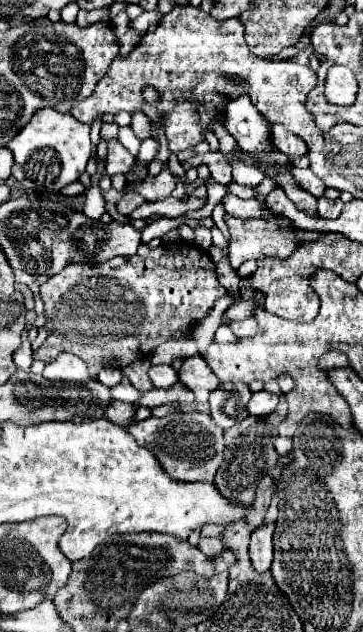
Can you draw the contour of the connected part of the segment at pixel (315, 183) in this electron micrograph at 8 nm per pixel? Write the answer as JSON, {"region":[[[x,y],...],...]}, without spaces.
{"region":[[[289,167],[291,175],[295,177],[295,181],[305,189],[309,191],[313,197],[321,197],[323,191],[325,191],[325,185],[323,181],[319,181],[319,177],[315,177],[315,173],[311,173],[311,169],[297,169],[297,167]]]}

